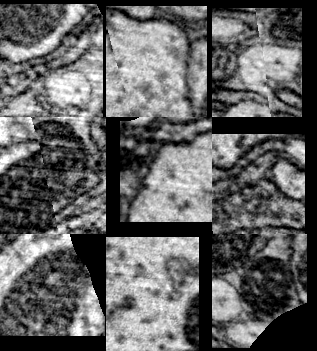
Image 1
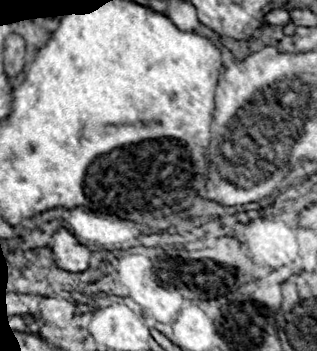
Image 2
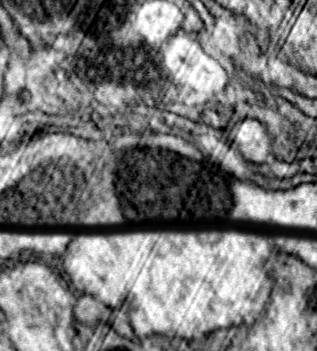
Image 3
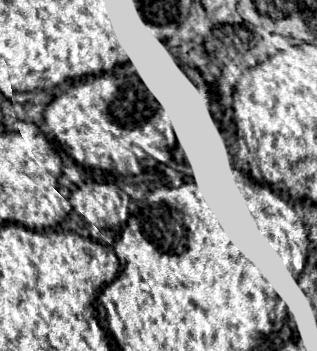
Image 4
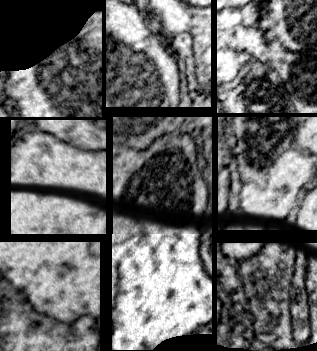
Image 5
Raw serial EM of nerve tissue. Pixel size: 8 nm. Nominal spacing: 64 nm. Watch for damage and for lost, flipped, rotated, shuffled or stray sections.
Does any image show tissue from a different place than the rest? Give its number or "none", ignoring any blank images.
4

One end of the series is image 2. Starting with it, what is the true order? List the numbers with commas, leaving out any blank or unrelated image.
2, 1, 5, 3

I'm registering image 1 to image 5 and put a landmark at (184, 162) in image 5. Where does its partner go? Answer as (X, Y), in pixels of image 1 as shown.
(82, 184)

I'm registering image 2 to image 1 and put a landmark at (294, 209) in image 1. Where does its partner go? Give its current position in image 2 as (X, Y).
(68, 281)

